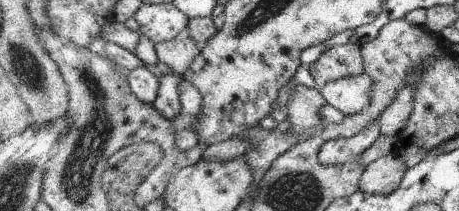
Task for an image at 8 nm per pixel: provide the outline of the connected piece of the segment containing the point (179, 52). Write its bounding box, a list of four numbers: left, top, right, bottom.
[155,33,201,75]

